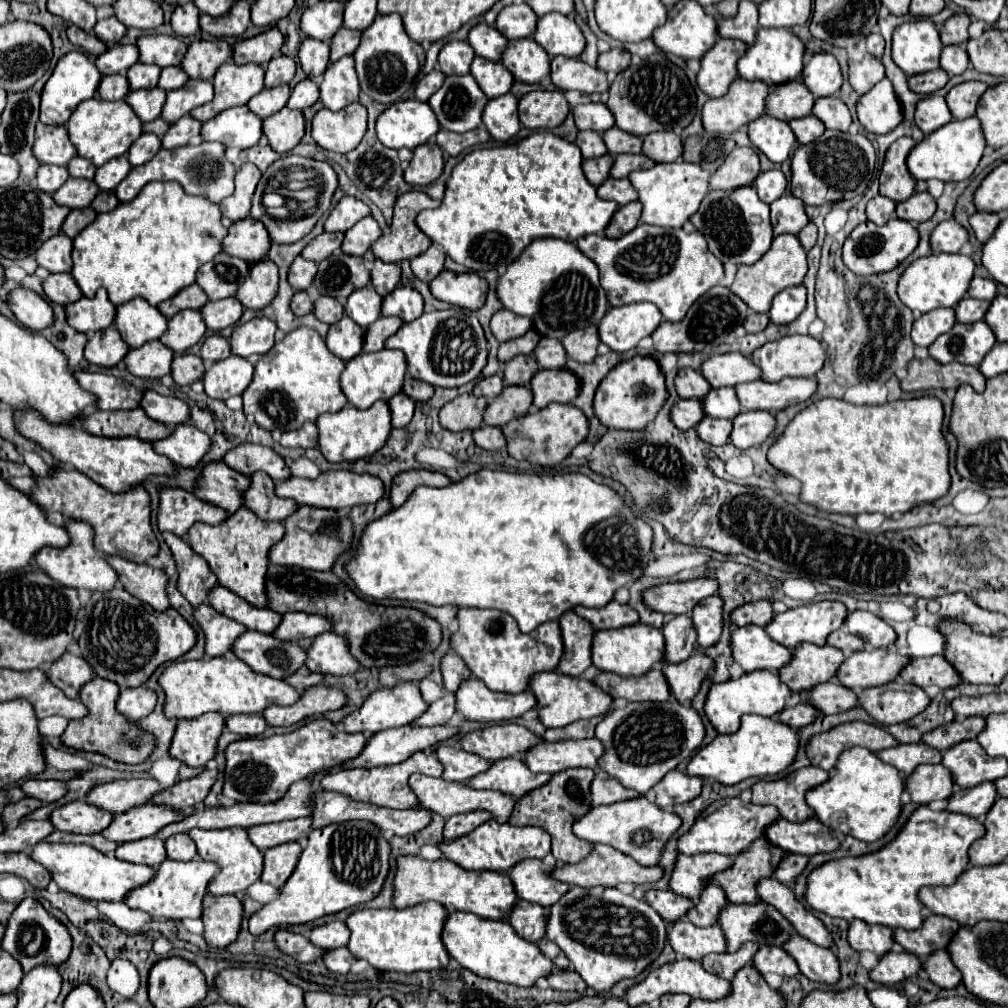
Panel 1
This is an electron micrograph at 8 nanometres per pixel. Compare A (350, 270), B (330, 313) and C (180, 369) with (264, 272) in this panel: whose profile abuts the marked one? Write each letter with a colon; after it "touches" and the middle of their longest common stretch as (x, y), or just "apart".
A: apart
B: apart
C: apart

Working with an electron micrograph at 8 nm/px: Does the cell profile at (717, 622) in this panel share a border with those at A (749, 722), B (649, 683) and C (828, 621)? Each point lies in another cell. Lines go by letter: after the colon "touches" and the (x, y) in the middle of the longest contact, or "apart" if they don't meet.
A: apart
B: apart
C: apart

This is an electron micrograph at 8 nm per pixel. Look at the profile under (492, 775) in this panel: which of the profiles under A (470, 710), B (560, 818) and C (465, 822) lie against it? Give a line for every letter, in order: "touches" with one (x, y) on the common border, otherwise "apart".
A: apart
B: touches (535, 790)
C: apart

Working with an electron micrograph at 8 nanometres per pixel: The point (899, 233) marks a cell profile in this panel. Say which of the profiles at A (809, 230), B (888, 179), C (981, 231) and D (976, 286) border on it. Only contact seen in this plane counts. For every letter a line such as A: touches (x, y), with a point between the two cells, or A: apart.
A: apart
B: apart
C: apart
D: apart

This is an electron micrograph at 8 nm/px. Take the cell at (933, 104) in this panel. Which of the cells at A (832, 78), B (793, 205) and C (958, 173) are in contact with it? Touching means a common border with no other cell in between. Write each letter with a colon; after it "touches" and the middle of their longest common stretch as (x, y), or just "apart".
A: apart
B: apart
C: touches (939, 127)

